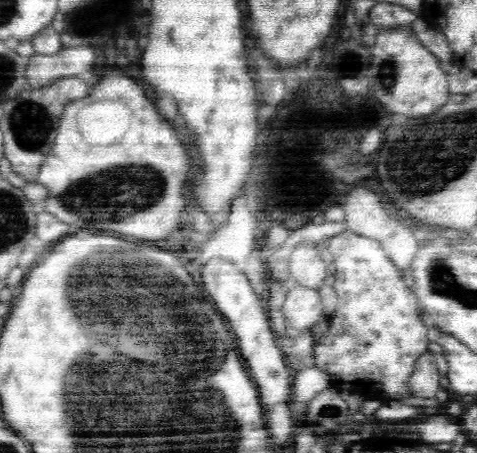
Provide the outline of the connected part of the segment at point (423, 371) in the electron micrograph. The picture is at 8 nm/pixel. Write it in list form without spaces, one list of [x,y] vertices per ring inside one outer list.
[[[426,350],[420,355],[412,374],[408,377],[408,388],[413,396],[432,398],[438,390],[438,379],[443,372],[441,356]]]

